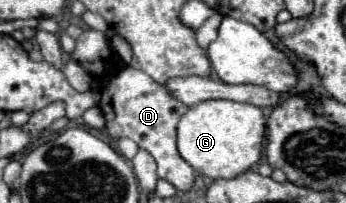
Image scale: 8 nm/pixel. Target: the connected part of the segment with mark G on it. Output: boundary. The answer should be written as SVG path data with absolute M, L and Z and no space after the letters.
M226 99L202 101L190 107L178 123L178 153L190 167L210 179L232 179L260 161L264 133L266 123L260 107Z

